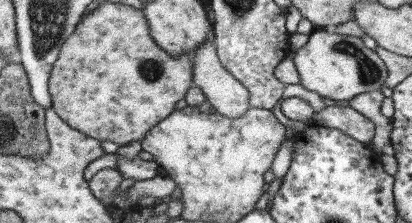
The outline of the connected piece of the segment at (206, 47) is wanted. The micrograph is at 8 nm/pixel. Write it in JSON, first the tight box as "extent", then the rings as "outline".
{"extent":[192,35,249,119],"outline":[[[209,35],[194,50],[192,85],[198,87],[217,114],[232,119],[242,117],[249,108],[249,93],[221,66]]]}

